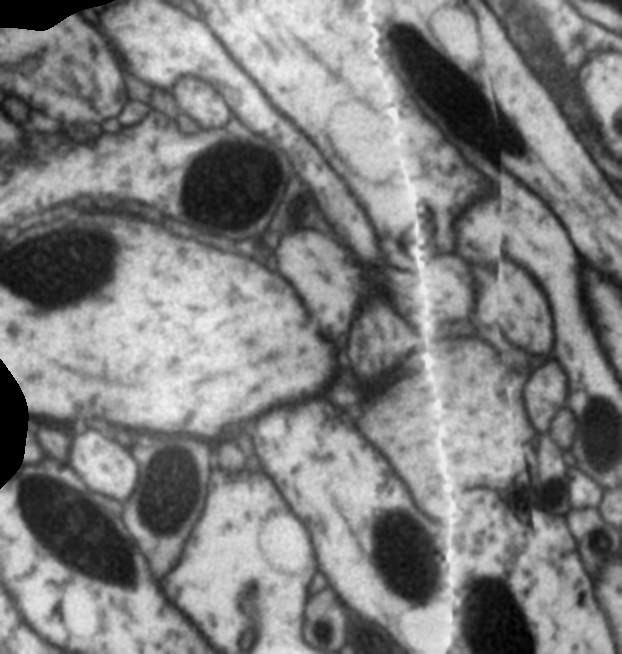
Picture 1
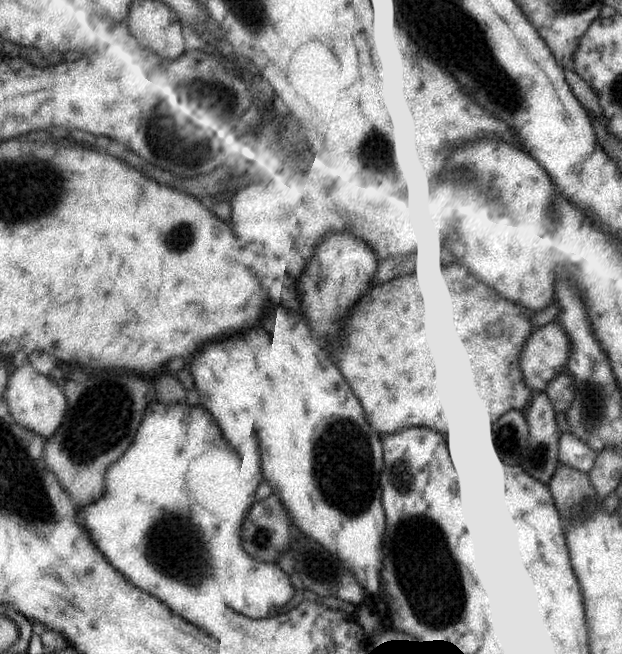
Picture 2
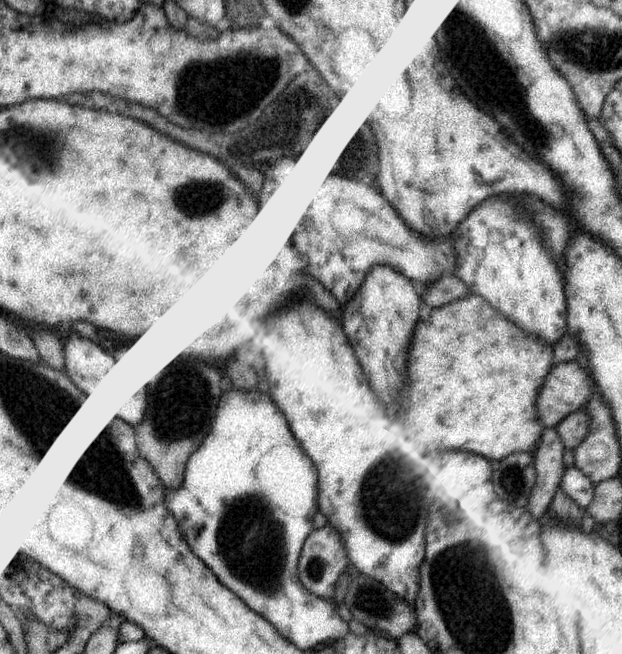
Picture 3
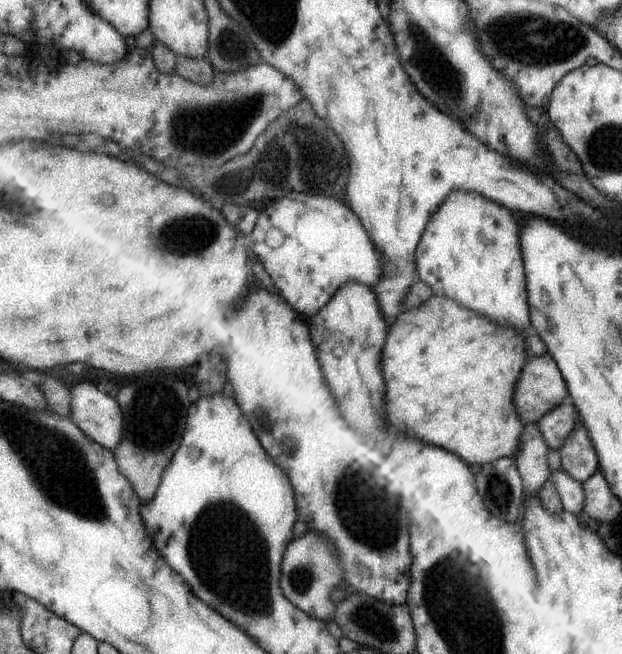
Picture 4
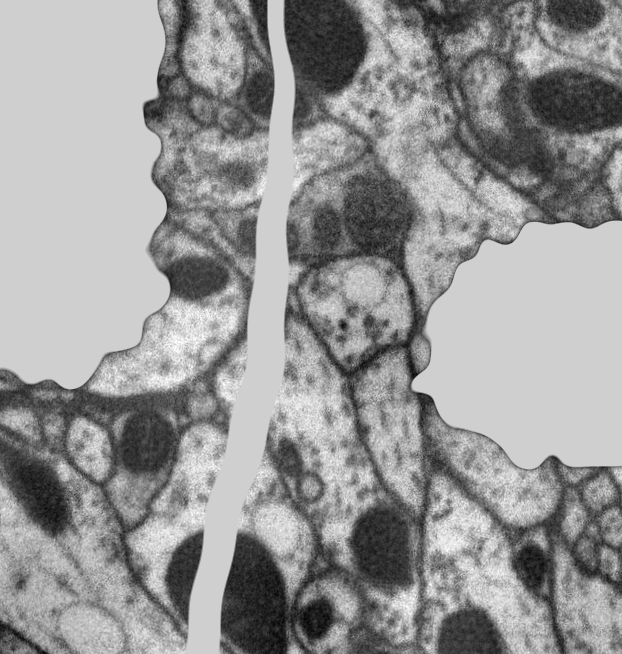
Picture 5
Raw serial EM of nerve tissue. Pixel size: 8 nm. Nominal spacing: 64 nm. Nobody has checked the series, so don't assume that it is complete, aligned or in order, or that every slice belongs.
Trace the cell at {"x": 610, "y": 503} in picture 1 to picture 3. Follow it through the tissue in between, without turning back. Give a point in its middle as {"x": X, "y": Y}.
{"x": 610, "y": 502}

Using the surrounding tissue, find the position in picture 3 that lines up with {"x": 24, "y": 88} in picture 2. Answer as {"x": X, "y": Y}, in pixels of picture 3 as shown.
{"x": 60, "y": 49}

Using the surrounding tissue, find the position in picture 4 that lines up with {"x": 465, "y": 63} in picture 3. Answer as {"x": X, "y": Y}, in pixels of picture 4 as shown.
{"x": 421, "y": 67}

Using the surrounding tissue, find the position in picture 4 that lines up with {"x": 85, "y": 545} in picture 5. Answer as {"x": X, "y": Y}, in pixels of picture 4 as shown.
{"x": 110, "y": 518}

